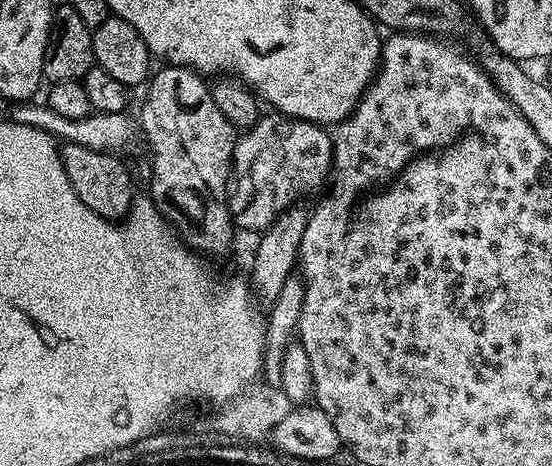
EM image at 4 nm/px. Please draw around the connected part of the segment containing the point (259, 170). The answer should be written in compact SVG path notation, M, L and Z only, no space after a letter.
M278 113L267 114L236 138L231 168L233 182L229 191L233 198L229 206L233 222L236 228L254 233L266 231L281 212L298 204L302 195L317 190L322 183L324 186L332 174L333 135L326 126Z

